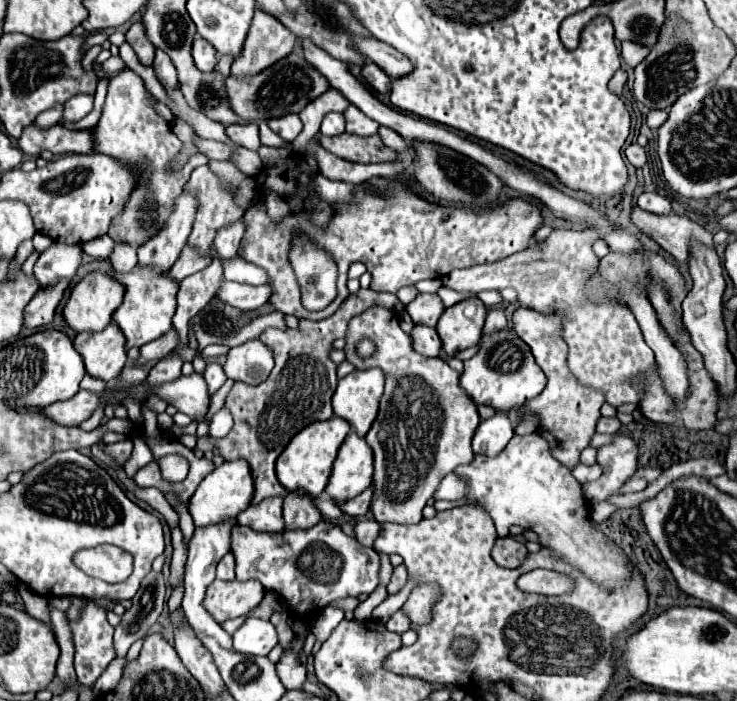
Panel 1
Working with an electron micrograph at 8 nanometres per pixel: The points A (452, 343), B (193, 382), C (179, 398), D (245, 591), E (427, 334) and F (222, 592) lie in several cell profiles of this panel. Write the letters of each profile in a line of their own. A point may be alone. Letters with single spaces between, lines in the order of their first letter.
A
B C
D F
E

